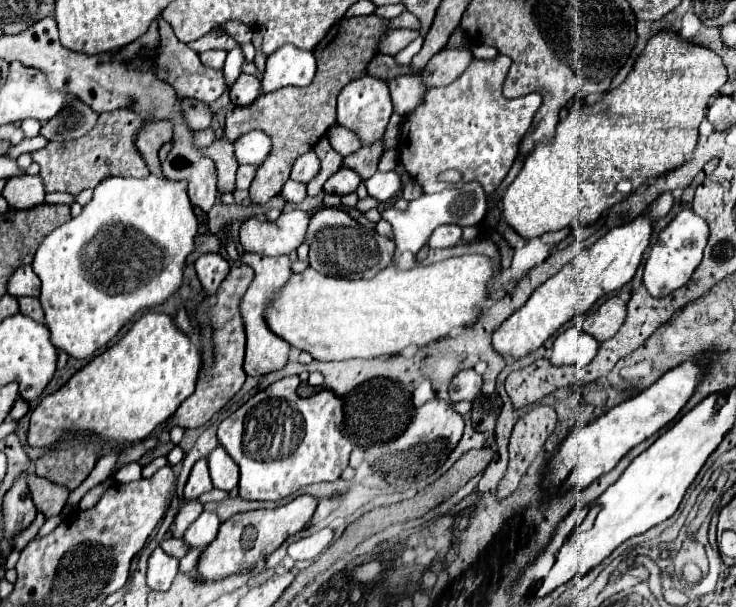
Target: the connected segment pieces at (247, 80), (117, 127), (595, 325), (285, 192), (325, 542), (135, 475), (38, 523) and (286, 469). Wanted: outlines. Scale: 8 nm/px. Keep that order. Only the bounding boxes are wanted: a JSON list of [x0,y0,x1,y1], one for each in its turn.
[[230,73,262,107],[32,107,152,195],[582,297,626,341],[280,181,306,203],[288,527,334,561],[116,463,142,483],[12,512,46,551],[218,377,354,501]]

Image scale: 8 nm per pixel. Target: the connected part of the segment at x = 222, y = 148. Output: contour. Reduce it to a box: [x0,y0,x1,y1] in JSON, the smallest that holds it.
[200,137,238,193]

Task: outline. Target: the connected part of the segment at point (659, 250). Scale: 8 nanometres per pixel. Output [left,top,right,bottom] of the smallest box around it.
[644,209,708,297]

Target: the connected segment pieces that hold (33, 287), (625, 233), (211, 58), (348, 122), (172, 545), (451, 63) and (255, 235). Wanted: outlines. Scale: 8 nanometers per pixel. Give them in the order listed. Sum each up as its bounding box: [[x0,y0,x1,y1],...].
[[8,265,40,297],[492,211,654,359],[200,51,226,69],[338,75,392,145],[160,537,188,559],[422,49,472,87],[240,209,310,255]]

